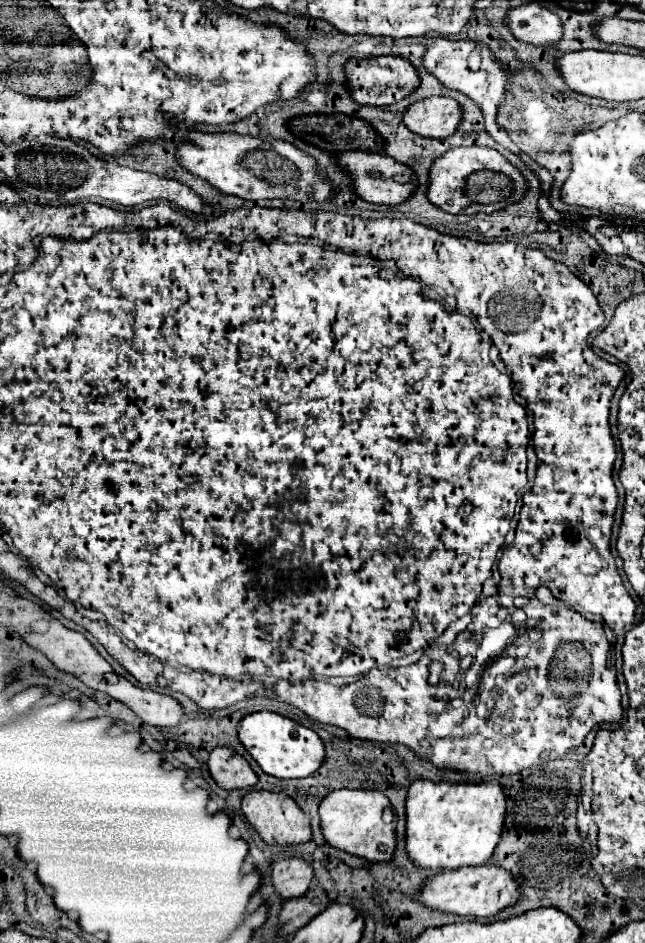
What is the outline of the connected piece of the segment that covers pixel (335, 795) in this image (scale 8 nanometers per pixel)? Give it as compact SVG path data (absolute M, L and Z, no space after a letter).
M334 790L320 804L326 842L370 862L390 862L396 850L396 826L390 800L378 790Z

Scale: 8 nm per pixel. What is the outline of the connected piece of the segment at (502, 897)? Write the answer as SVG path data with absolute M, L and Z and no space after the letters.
M484 864L484 866L468 866L430 876L422 886L418 902L432 910L444 910L460 916L488 918L508 906L514 906L520 900L520 896L522 896L522 884L508 870L494 864L492 866Z

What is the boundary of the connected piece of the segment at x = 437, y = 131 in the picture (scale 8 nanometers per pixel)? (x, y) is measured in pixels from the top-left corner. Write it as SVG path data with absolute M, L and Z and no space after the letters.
M430 96L410 104L404 112L404 126L426 138L446 138L460 122L460 106L452 98Z

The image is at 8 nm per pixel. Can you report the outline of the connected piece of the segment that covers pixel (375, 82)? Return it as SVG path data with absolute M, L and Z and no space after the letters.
M374 56L374 58L350 58L344 66L346 72L346 86L350 92L350 98L358 104L368 104L368 106L388 106L400 102L404 96L416 90L418 76L412 64L404 58L396 56Z

